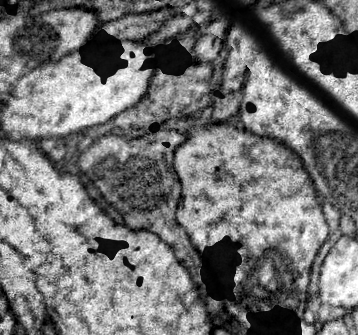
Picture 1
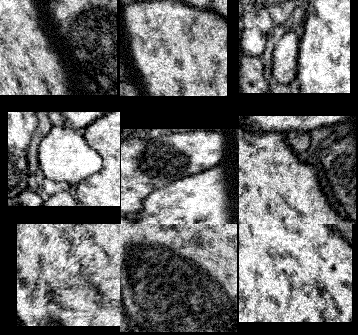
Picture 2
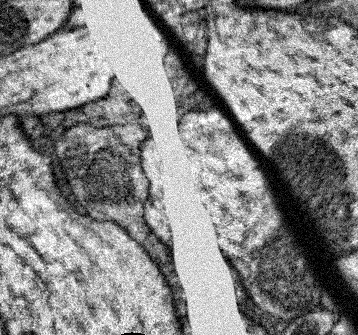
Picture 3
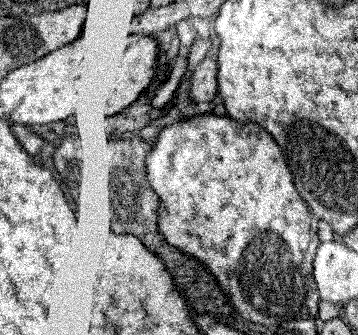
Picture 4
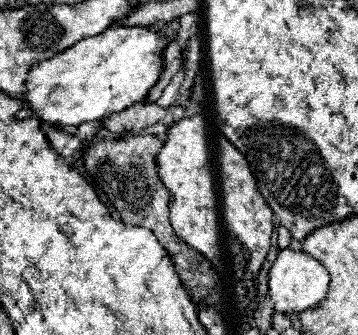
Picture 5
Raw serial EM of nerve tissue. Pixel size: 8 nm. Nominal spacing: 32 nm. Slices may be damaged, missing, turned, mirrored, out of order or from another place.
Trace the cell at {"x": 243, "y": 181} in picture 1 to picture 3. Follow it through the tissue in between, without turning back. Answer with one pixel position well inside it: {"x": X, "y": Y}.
{"x": 253, "y": 191}

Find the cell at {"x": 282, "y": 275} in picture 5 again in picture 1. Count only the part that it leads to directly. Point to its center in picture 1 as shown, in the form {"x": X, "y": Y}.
{"x": 346, "y": 280}

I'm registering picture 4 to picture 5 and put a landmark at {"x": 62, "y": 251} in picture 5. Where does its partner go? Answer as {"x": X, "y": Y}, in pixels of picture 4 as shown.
{"x": 33, "y": 255}

